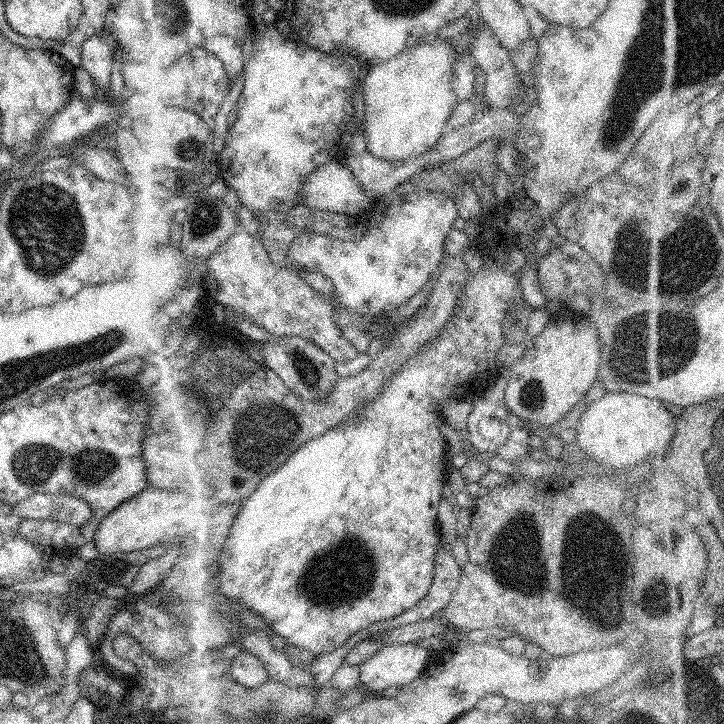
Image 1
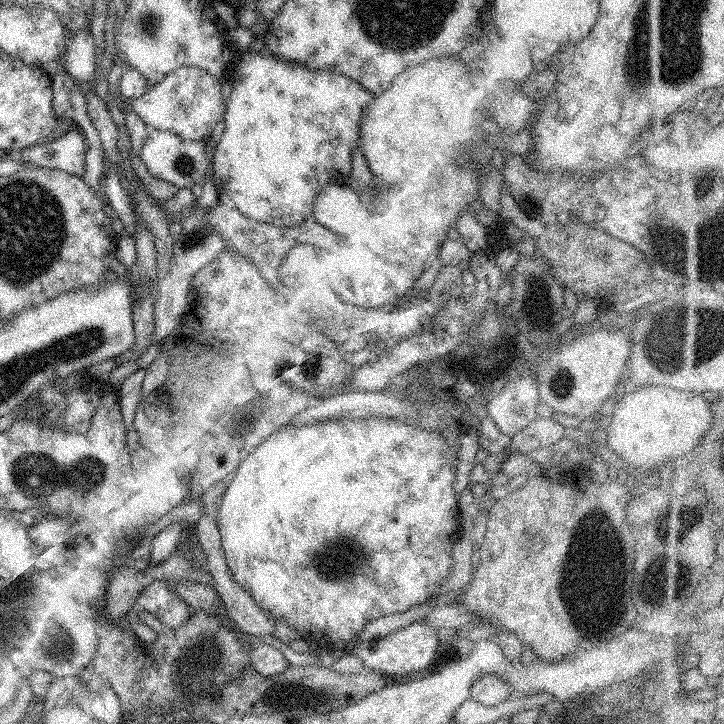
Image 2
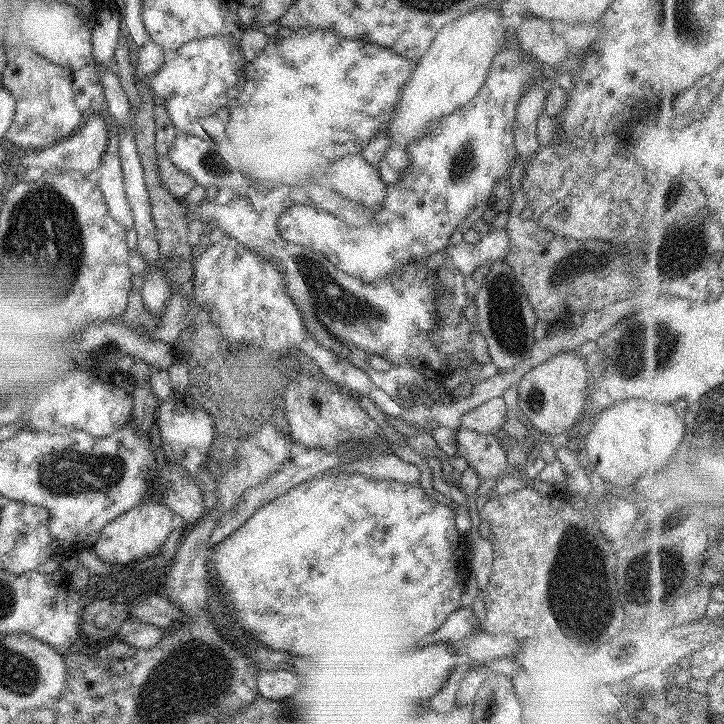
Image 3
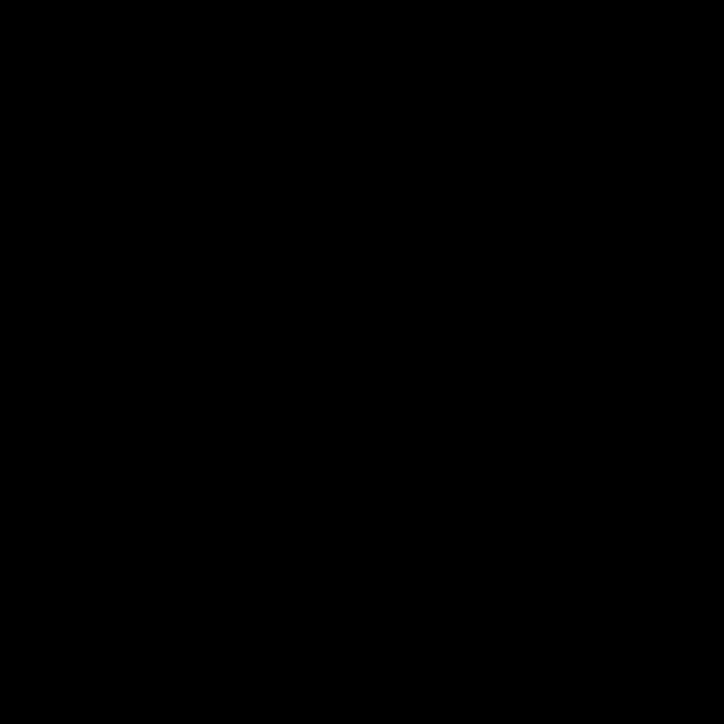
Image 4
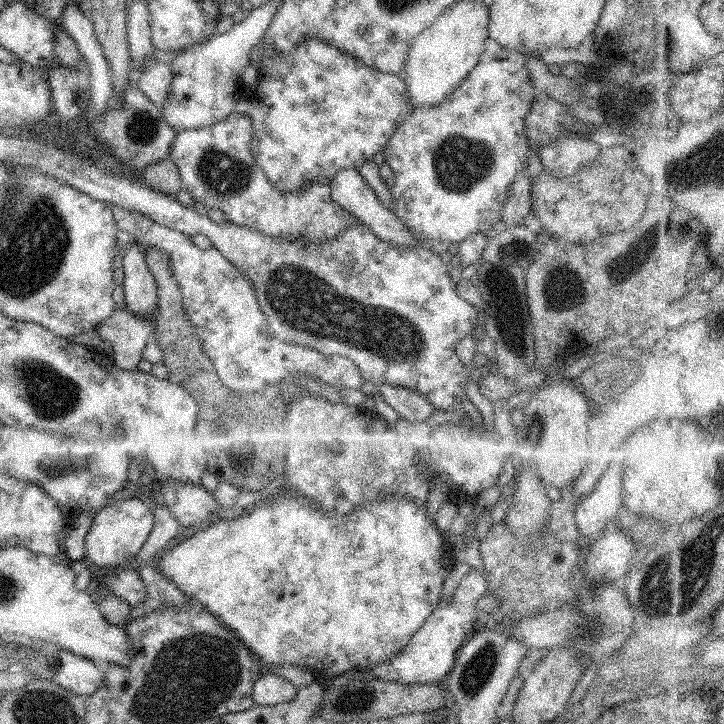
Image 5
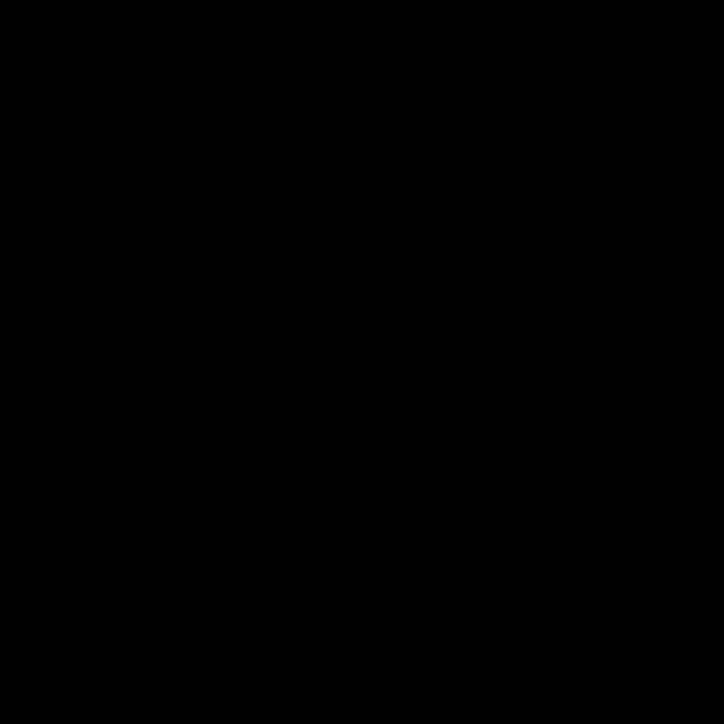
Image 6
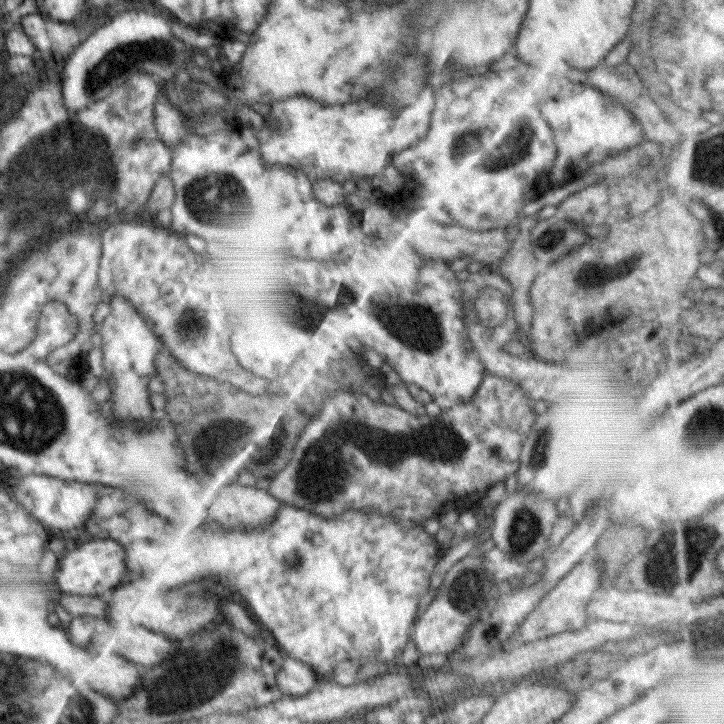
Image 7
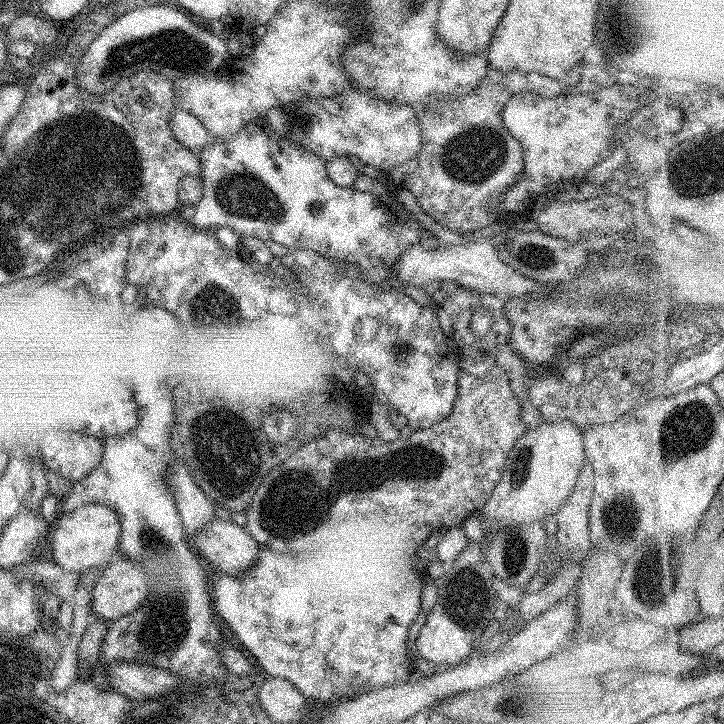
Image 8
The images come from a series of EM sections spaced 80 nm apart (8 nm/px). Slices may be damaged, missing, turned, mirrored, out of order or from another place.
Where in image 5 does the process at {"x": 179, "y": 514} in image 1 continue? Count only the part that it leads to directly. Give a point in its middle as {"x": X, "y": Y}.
{"x": 117, "y": 532}

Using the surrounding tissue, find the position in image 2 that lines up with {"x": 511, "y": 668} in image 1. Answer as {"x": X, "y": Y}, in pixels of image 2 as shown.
{"x": 510, "y": 660}

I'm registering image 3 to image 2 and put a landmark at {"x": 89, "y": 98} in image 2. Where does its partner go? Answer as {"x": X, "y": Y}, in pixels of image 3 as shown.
{"x": 114, "y": 92}

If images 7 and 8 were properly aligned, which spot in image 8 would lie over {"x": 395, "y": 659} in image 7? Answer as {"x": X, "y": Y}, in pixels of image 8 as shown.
{"x": 394, "y": 672}

